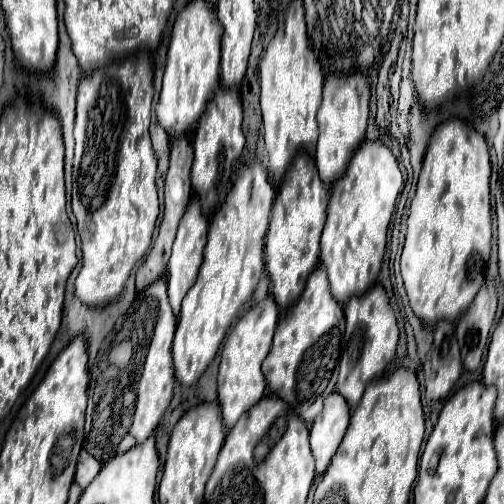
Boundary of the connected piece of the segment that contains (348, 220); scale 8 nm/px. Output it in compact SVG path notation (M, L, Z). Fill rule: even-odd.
M364 141L352 155L348 171L334 183L328 219L320 239L320 263L324 265L326 259L324 269L338 303L348 303L354 295L364 295L376 283L386 253L388 225L402 183L404 177L398 161L382 141Z

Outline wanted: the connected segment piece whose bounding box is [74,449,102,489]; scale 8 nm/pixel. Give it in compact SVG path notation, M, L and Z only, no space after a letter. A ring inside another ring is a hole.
M82 449L80 457L78 457L78 467L76 467L76 479L74 479L74 481L76 481L82 489L86 489L88 483L92 483L92 479L98 475L100 467L102 467L102 465L100 465L88 451Z

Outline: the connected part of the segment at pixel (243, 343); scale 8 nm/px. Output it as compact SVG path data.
M266 297L262 303L254 305L228 333L224 345L222 345L222 361L218 371L218 401L220 401L220 413L224 421L224 429L230 431L240 415L248 413L250 407L254 407L264 395L266 395L266 379L262 373L262 361L266 359L272 335L276 331L280 311L272 297Z

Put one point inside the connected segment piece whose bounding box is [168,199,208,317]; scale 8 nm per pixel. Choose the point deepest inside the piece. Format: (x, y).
(186, 259)

